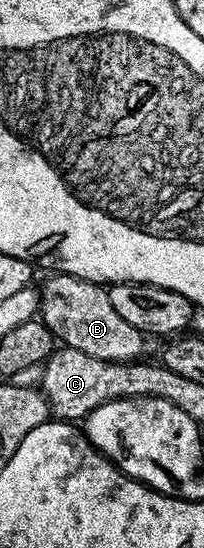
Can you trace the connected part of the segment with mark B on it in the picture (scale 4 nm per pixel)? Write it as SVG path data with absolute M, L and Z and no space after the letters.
M51 273L46 276L43 287L39 291L39 315L41 322L51 330L52 335L62 346L81 349L81 353L89 353L89 357L101 357L105 361L130 363L138 360L143 351L145 336L143 332L133 329L129 321L125 321L113 309L109 302L109 290L102 283L90 283L88 279L78 279L72 275Z

